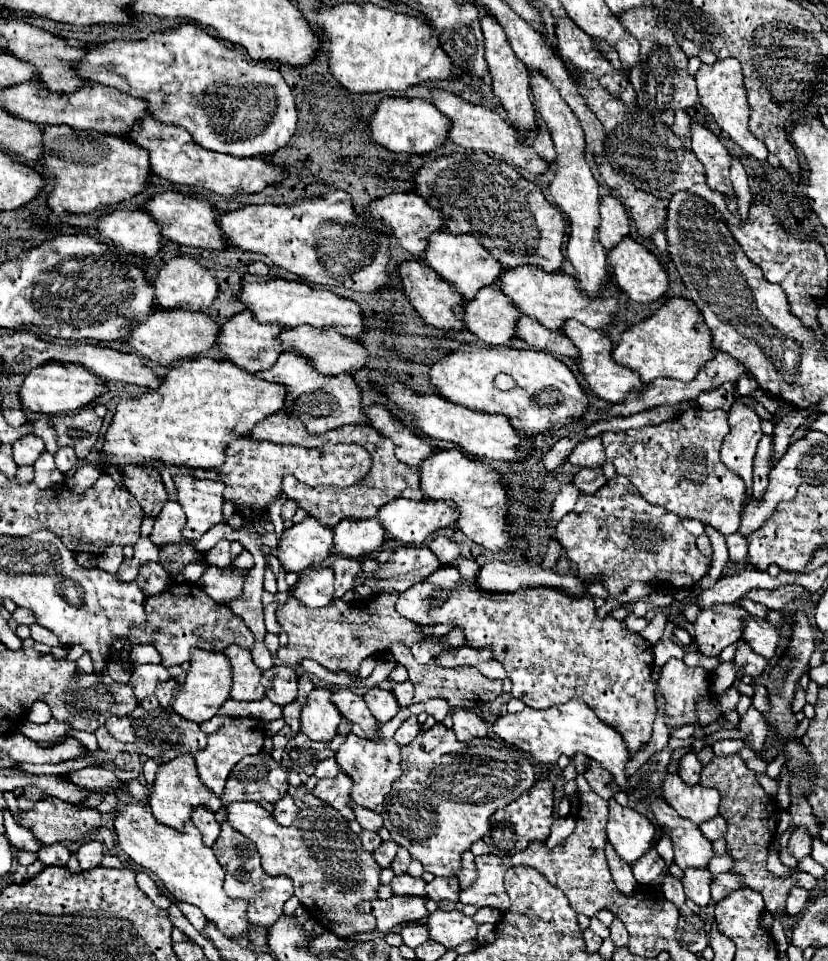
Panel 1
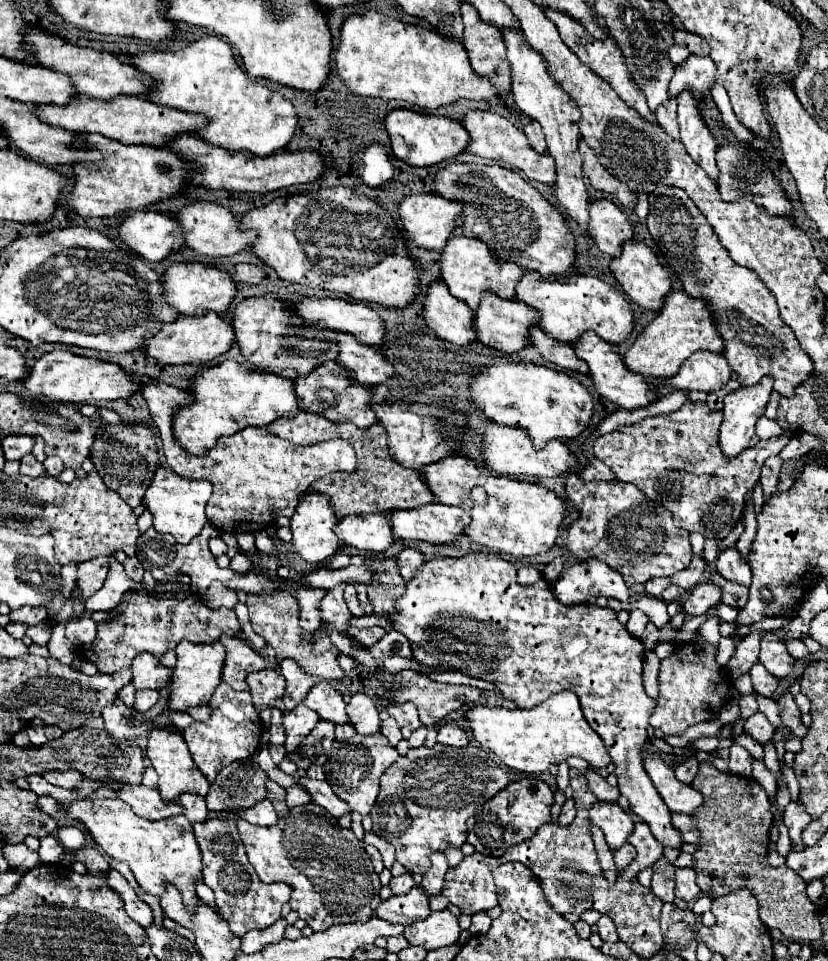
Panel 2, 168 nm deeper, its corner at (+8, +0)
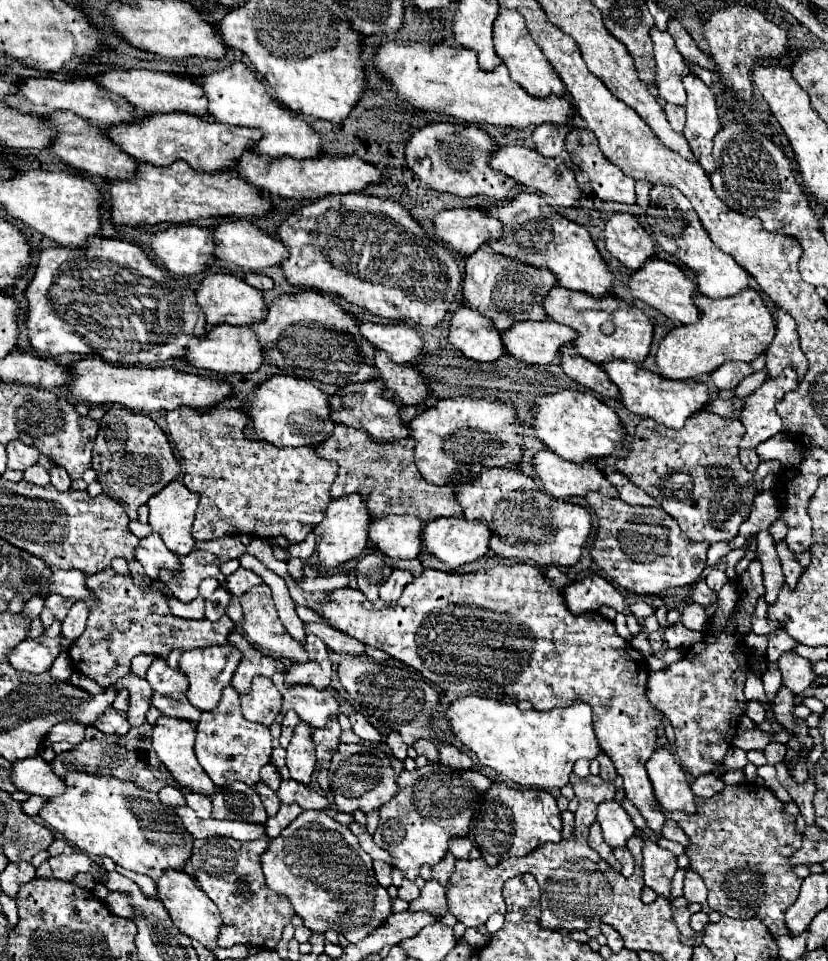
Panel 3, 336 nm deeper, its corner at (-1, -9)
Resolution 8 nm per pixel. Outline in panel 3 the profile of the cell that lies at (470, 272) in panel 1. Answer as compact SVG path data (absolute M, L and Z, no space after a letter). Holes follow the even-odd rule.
M484 244L466 258L462 296L466 306L476 308L482 316L494 320L496 328L504 332L522 320L546 320L548 316L542 308L542 300L554 286L558 286L558 280L550 270L534 268L504 254L496 254L488 244Z

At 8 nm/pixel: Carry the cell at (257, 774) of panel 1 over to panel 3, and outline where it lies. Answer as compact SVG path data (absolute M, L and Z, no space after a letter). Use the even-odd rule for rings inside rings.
M234 782L212 796L212 818L264 824L268 816L254 786Z

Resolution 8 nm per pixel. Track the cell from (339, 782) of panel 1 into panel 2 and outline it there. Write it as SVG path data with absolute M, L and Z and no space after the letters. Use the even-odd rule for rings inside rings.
M289 787L287 789L287 805L295 807L295 805L307 805L309 803L309 791L305 791L305 787Z

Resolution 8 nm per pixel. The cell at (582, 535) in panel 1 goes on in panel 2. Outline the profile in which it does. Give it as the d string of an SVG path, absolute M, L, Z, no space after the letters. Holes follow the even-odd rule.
M567 473L567 497L579 517L567 527L565 547L579 559L601 559L611 569L619 571L627 585L645 583L653 577L671 577L689 567L691 543L689 533L675 527L673 517L661 503L645 499L633 485L615 479L615 483L593 481L583 483L575 473Z

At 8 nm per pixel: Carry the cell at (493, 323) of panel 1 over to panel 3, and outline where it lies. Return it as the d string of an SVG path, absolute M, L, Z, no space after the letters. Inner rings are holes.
M552 320L518 322L502 334L510 356L526 364L554 364L562 346L574 344L576 332Z

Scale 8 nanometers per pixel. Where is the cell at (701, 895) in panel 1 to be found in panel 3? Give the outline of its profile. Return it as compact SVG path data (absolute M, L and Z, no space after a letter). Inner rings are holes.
M688 868L686 876L684 876L684 898L688 902L704 904L706 896L708 896L708 890L706 890L706 884L704 884L702 876L698 876L694 870Z

